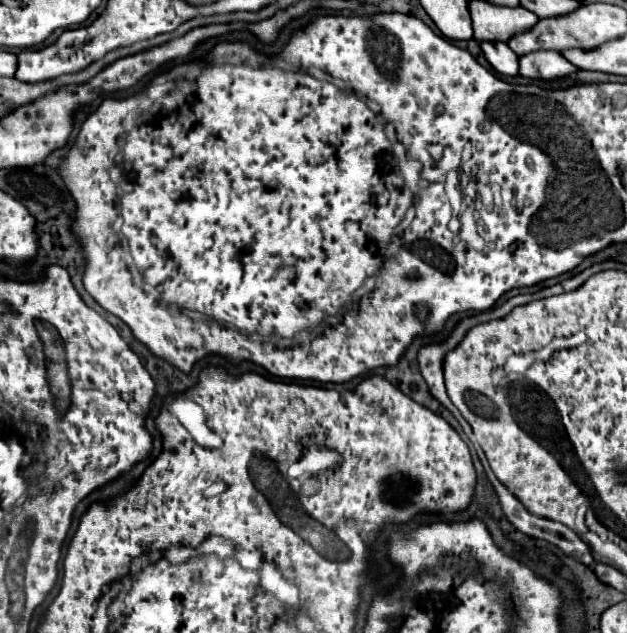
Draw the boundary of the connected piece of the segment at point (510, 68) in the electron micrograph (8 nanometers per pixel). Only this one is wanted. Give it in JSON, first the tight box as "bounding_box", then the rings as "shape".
{"bounding_box":[479,43,519,77],"shape":[[[479,43],[479,45],[495,71],[509,77],[519,75],[519,57],[509,49],[507,43]]]}

